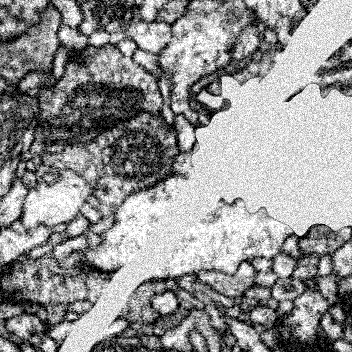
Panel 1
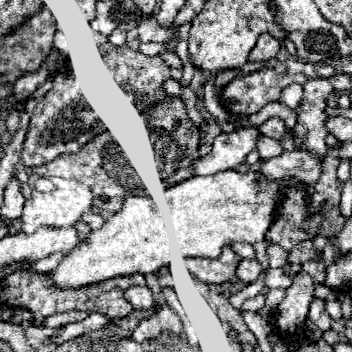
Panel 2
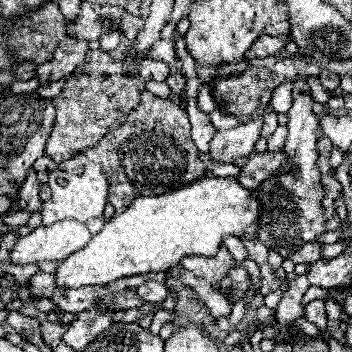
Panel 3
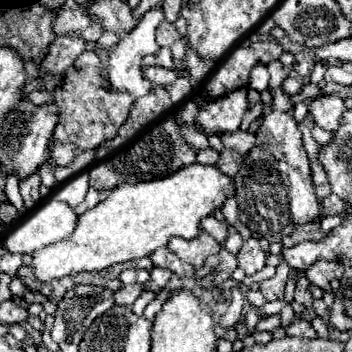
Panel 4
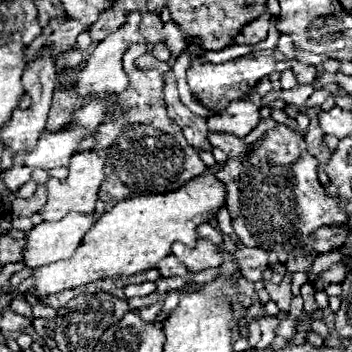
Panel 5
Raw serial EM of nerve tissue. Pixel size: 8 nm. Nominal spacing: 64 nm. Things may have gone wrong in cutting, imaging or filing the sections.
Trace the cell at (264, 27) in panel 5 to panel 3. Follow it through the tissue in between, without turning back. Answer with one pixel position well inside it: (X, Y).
(266, 46)

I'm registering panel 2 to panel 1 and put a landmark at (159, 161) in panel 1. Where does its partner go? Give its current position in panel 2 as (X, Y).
(171, 165)

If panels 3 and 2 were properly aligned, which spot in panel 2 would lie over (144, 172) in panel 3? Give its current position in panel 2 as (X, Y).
(131, 175)

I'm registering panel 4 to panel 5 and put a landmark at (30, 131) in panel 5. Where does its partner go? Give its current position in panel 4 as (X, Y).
(42, 132)

